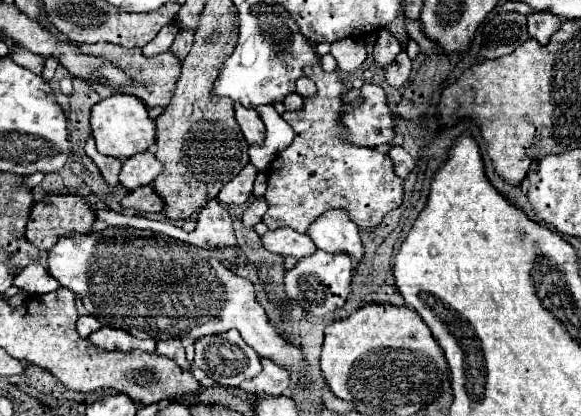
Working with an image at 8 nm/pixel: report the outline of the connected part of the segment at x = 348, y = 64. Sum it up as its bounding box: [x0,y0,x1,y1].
[331,38,367,72]

